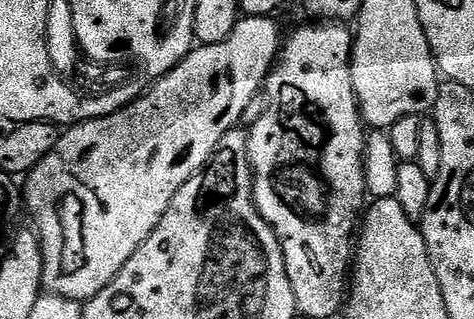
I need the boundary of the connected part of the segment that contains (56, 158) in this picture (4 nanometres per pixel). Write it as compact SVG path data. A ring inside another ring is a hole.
M242 16L235 23L231 35L227 35L227 39L223 39L223 43L198 44L171 72L160 77L150 89L145 90L130 105L124 105L122 109L106 117L80 121L78 125L66 128L58 136L56 147L34 169L29 170L24 178L25 185L23 181L23 205L31 214L35 232L41 239L41 288L48 296L84 303L95 295L99 295L99 291L103 291L103 287L107 287L107 283L111 283L115 279L115 275L119 275L119 271L123 271L123 263L127 263L127 259L131 259L131 255L135 255L135 251L145 242L147 235L151 235L151 231L155 231L155 227L161 216L167 211L171 199L175 199L175 191L179 191L179 187L183 187L183 183L187 183L187 179L195 176L209 162L211 155L219 147L219 139L223 139L223 135L227 135L229 129L238 128L242 124L241 116L248 111L249 104L256 97L258 100L259 94L264 90L265 81L273 72L274 64L283 44L283 32L281 33L280 27L275 22L273 17Z

